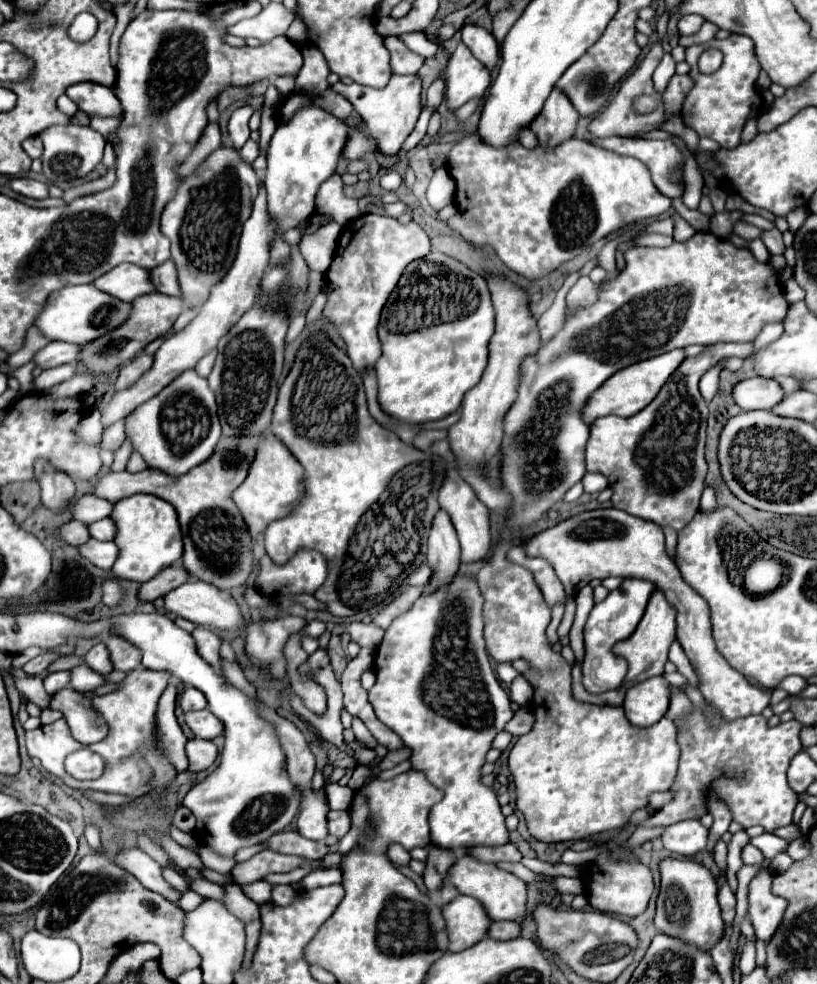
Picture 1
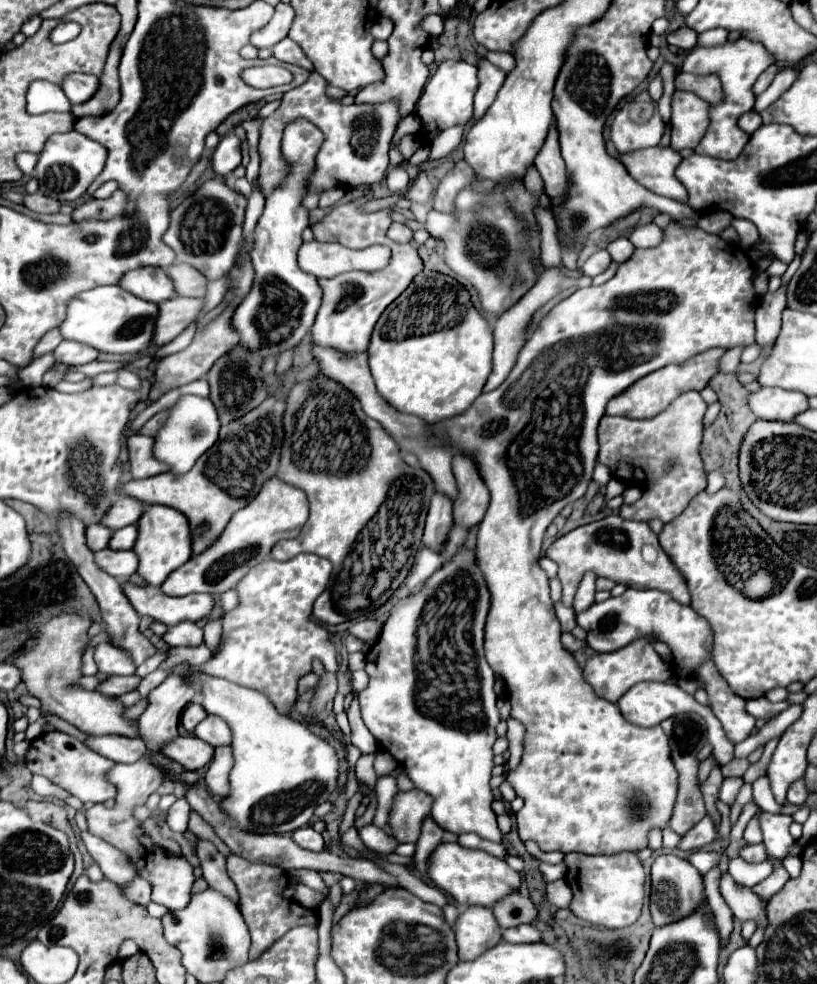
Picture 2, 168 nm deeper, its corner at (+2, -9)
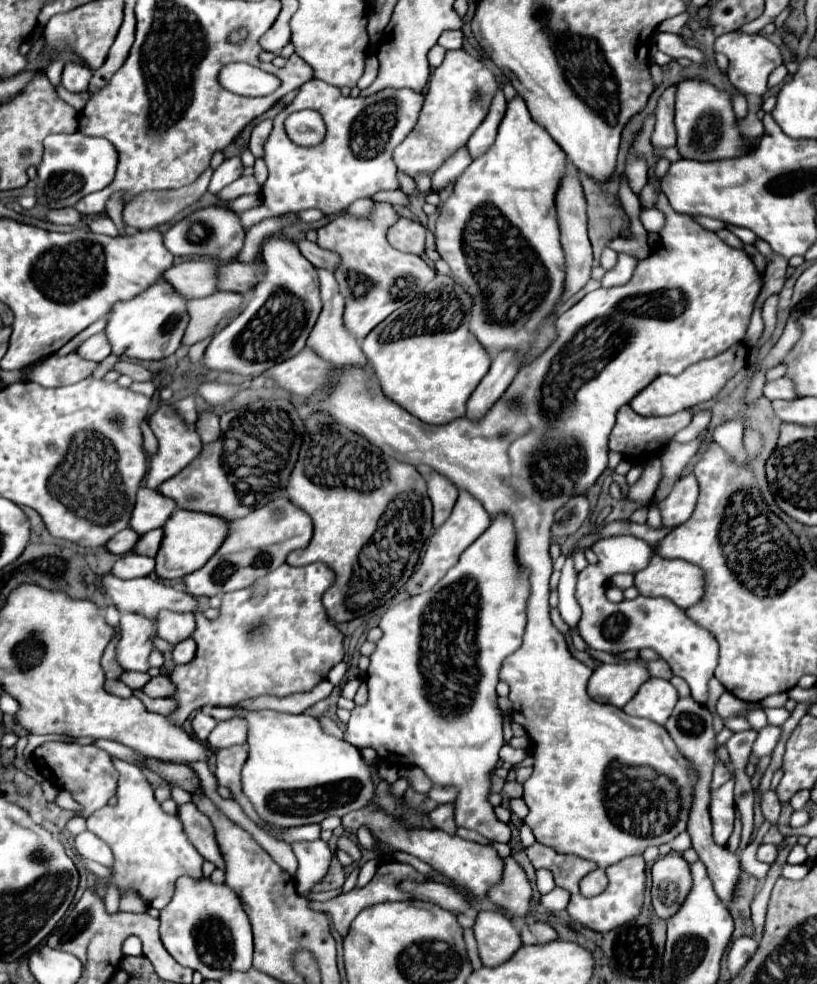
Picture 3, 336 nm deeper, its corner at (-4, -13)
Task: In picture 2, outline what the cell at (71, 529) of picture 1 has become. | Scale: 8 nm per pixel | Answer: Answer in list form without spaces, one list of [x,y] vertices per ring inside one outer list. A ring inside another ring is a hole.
[[[96,524],[96,526],[86,526],[86,542],[90,546],[92,552],[96,550],[104,550],[108,546],[108,540],[112,536],[112,530],[102,526],[102,524]]]

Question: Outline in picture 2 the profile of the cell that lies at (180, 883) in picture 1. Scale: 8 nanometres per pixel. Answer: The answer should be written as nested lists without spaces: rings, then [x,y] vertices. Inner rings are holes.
[[[134,878],[134,882],[122,886],[126,896],[132,898],[132,902],[136,904],[142,904],[142,906],[148,906],[150,904],[150,894],[152,894],[152,888],[146,886],[146,880],[144,878]]]

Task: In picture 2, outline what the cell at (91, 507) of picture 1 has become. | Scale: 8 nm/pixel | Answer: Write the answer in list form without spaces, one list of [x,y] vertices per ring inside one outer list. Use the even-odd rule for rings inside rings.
[[[122,494],[116,500],[116,504],[112,504],[112,510],[108,510],[108,514],[104,514],[104,522],[100,522],[100,524],[108,526],[110,530],[118,530],[128,524],[136,524],[136,520],[142,514],[142,506],[144,506],[142,502]]]

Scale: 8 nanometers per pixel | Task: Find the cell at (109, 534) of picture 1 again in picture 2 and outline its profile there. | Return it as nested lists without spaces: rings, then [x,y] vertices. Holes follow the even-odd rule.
[[[126,526],[126,528],[120,528],[112,534],[108,548],[112,548],[112,550],[132,550],[134,542],[136,542],[136,526]]]

